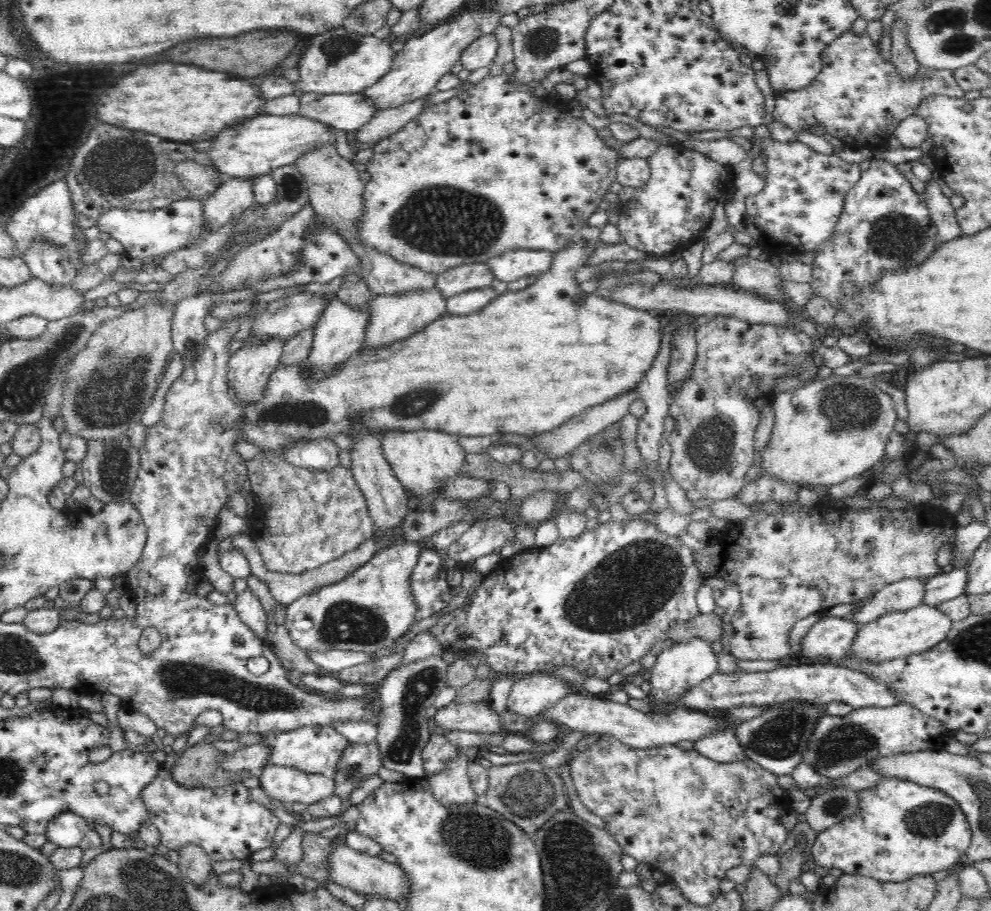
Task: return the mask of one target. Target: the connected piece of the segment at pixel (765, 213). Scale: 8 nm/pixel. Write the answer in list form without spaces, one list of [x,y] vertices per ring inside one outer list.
[[[767,137],[760,143],[765,156],[766,174],[764,188],[756,195],[745,196],[744,228],[756,240],[756,246],[766,246],[766,241],[784,248],[787,254],[814,251],[822,242],[832,238],[834,228],[844,210],[846,196],[860,177],[862,170],[858,163],[847,163],[837,154],[820,154],[800,142],[780,142]]]

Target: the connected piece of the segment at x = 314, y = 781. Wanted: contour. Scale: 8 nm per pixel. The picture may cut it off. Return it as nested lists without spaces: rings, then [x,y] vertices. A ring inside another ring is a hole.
[[[266,765],[259,786],[270,799],[284,804],[314,804],[335,791],[335,779],[323,774],[304,772],[288,765]]]

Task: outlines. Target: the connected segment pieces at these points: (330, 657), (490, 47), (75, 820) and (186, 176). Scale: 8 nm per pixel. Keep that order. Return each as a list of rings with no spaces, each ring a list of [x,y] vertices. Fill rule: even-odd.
[[[306,650],[310,661],[316,663],[320,669],[328,672],[338,672],[356,664],[366,664],[373,660],[368,652],[354,652],[347,650]]]
[[[494,33],[484,34],[462,52],[460,62],[463,68],[470,71],[491,67],[494,64],[498,48],[498,38]]]
[[[62,812],[48,823],[45,835],[48,841],[59,847],[79,846],[80,841],[90,830],[89,822],[75,812]]]
[[[192,160],[180,162],[176,166],[176,177],[188,189],[190,196],[187,198],[204,202],[223,182],[226,176],[203,164],[196,164]]]

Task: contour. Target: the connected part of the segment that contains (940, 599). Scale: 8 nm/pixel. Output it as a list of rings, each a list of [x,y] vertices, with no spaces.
[[[968,568],[940,572],[938,575],[930,577],[926,582],[926,595],[923,604],[938,607],[950,600],[966,596],[968,586]]]

